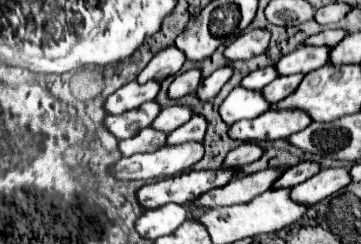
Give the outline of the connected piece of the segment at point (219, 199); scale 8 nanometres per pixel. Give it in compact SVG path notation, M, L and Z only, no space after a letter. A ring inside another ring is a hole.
M278 166L278 168L260 170L254 174L236 176L226 186L202 194L194 204L214 208L214 206L232 206L232 204L250 202L250 200L254 200L254 196L262 194L264 190L270 190L274 180L278 176L282 176L282 172L284 172L284 168Z

